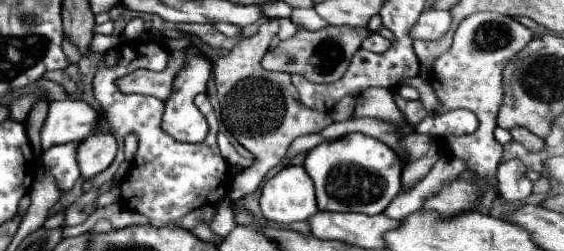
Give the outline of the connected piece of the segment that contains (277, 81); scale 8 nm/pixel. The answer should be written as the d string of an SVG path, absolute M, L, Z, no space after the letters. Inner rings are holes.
M277 18L269 20L261 26L261 30L249 38L239 40L233 50L211 62L211 72L217 88L217 98L221 104L221 120L225 128L235 136L235 140L245 146L253 156L255 164L245 168L243 174L235 176L229 188L229 198L237 200L243 194L255 192L265 174L283 160L289 144L303 134L317 134L327 124L331 124L331 116L327 112L317 112L305 108L297 100L297 90L291 84L289 74L267 72L261 66L261 58L269 48L271 38L277 34L279 22Z

